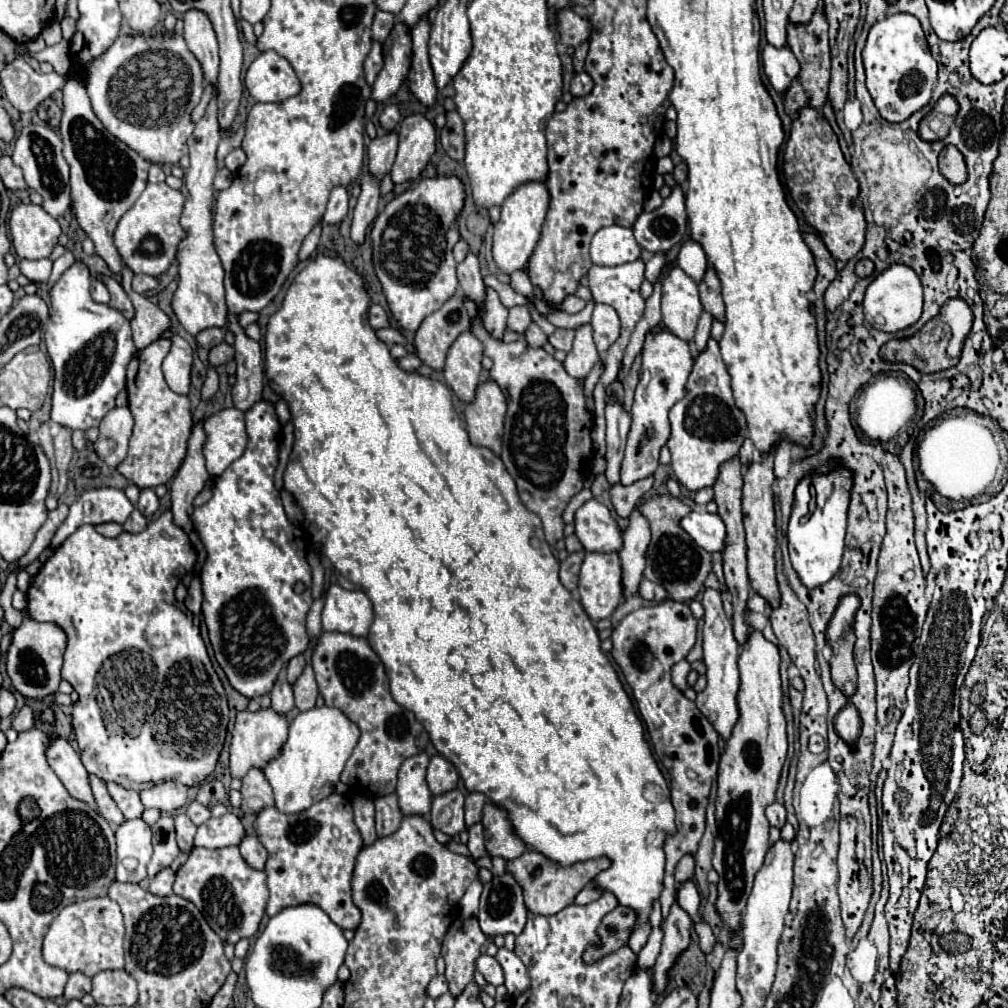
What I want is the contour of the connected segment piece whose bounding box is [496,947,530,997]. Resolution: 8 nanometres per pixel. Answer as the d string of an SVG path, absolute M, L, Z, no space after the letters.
M502 947L496 953L496 961L502 965L504 969L504 977L506 977L506 989L512 997L518 997L520 993L524 993L530 985L530 977L528 977L528 969L524 967L524 963L506 947Z

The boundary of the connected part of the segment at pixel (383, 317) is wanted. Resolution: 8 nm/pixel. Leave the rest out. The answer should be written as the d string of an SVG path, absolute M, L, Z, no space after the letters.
M370 305L368 307L368 323L374 327L374 329L380 329L380 327L388 327L388 315L386 311L380 307L380 305Z

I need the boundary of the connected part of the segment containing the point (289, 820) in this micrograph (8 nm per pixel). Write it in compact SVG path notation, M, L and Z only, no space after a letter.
M332 793L320 803L314 803L310 809L294 815L286 815L276 807L268 807L256 815L254 829L260 843L268 851L266 883L270 889L270 899L266 913L270 917L286 907L312 903L318 905L338 927L358 927L360 911L352 903L350 879L356 855L364 845L354 823L352 805L344 797Z

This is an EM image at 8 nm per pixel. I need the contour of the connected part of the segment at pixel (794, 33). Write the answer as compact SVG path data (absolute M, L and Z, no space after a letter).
M816 11L816 15L812 17L810 23L806 25L790 25L788 27L788 47L792 49L792 53L796 55L796 59L800 61L800 75L792 81L792 87L786 91L786 113L796 119L798 111L804 107L812 107L816 111L820 111L826 103L828 97L828 79L830 79L830 47L828 47L828 21L824 19L824 11Z

